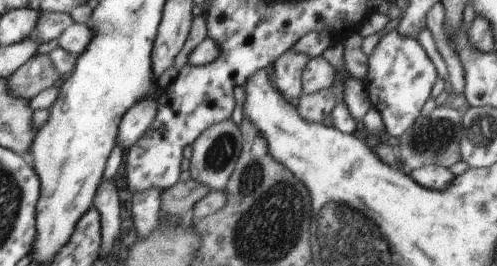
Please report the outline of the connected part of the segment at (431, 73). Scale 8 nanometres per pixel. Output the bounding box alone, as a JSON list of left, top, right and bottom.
[364,29,439,137]

